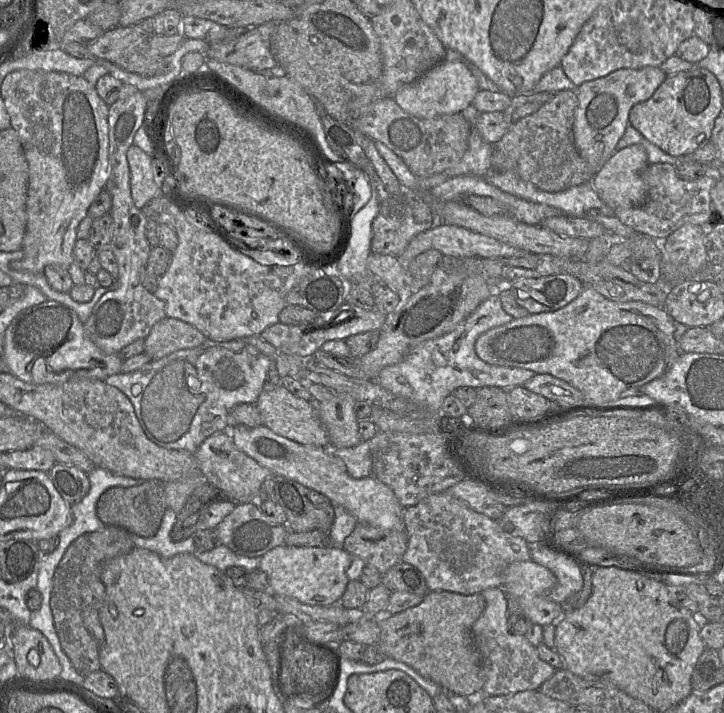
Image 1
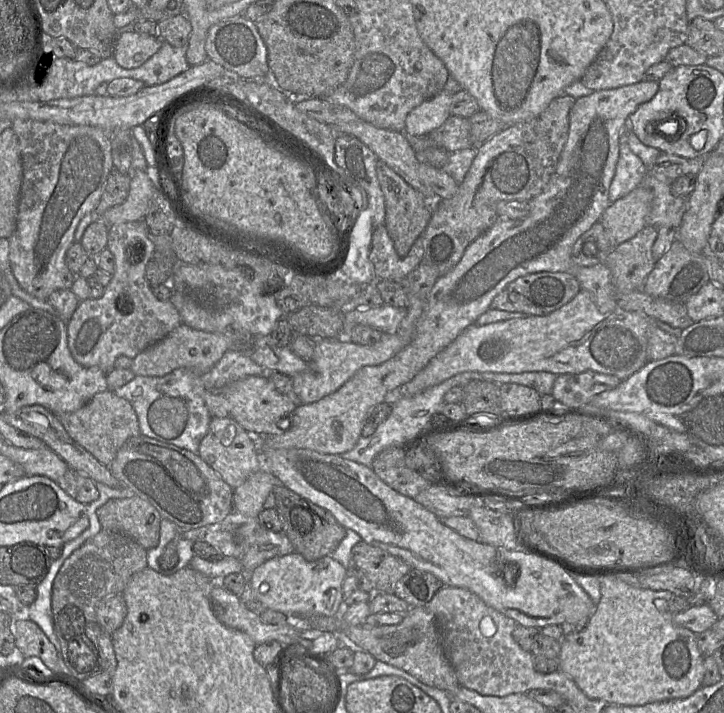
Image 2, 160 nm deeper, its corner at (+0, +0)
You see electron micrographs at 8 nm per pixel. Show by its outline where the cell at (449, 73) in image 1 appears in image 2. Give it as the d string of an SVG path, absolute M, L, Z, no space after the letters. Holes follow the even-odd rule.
M442 90L412 109L406 117L404 133L408 137L424 136L439 128L451 116L453 94Z

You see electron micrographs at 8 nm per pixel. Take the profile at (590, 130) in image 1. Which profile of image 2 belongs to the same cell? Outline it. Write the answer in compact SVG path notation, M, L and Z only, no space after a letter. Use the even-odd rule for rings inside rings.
M640 81L635 84L630 84L626 86L621 86L618 88L613 89L605 89L605 90L598 90L593 91L592 94L580 97L575 100L574 105L569 111L569 130L568 130L568 137L567 141L562 149L560 154L557 166L553 174L551 175L546 187L544 190L528 200L529 204L529 211L526 217L522 219L508 219L508 218L500 218L498 219L493 226L490 227L487 231L482 233L478 236L473 242L471 242L468 247L466 248L462 258L460 261L447 273L441 275L437 281L435 282L433 288L425 298L425 306L423 312L416 323L415 332L411 342L404 347L401 351L399 351L396 355L394 355L389 360L385 361L382 364L374 365L374 366L364 366L360 370L358 370L347 382L345 382L338 390L335 392L321 398L317 402L310 403L310 404L301 404L297 406L292 414L290 415L290 427L283 433L283 434L276 434L276 435L267 435L267 436L255 436L257 441L259 441L259 451L265 449L281 449L281 448L301 448L301 449L310 449L320 453L325 454L342 454L347 451L353 449L361 436L361 431L363 426L367 421L367 415L370 409L382 402L393 403L397 400L396 391L393 391L400 387L401 385L410 381L420 370L422 370L427 363L441 350L446 348L450 343L452 343L457 336L464 331L467 327L472 324L475 324L476 320L489 308L491 308L492 300L496 295L498 295L502 290L506 289L509 283L514 281L515 279L536 273L536 272L564 272L571 274L574 276L580 284L580 288L584 289L589 292L591 298L595 305L597 306L598 310L603 314L610 314L617 308L616 302L616 291L613 287L612 280L611 280L611 272L609 268L603 263L598 263L594 266L579 266L576 265L571 258L572 248L577 241L577 239L586 231L588 231L592 225L600 220L601 215L603 212L610 206L609 201L609 188L612 182L612 179L615 175L616 165L619 157L619 139L622 129L624 128L625 124L628 122L628 118L630 115L635 112L635 110L642 105L650 101L658 92L659 90L659 82L657 81Z

